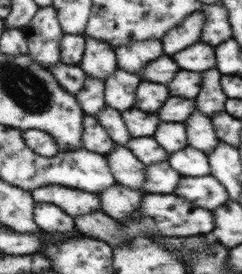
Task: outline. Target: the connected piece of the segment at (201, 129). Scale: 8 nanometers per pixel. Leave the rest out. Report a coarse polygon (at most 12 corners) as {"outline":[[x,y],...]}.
{"outline":[[194,109],[183,125],[188,144],[204,154],[220,140],[209,116]]}

